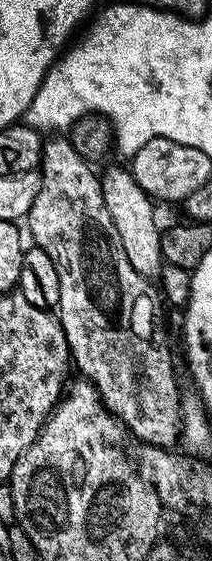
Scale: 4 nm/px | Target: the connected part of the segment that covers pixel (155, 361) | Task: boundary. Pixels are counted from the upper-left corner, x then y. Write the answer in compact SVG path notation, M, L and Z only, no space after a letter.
M48 136L43 142L37 199L33 199L31 210L27 212L25 225L31 228L31 241L56 265L61 287L57 316L65 331L67 346L71 348L74 368L76 365L83 372L80 374L95 386L104 407L122 428L124 425L136 437L137 442L171 447L179 440L181 388L175 378L175 361L167 346L167 333L162 323L155 321L157 289L148 278L133 271L125 247L121 247L117 227L113 227L109 207L105 207L100 178L95 178L91 169L94 168L89 162L73 151L66 136Z

